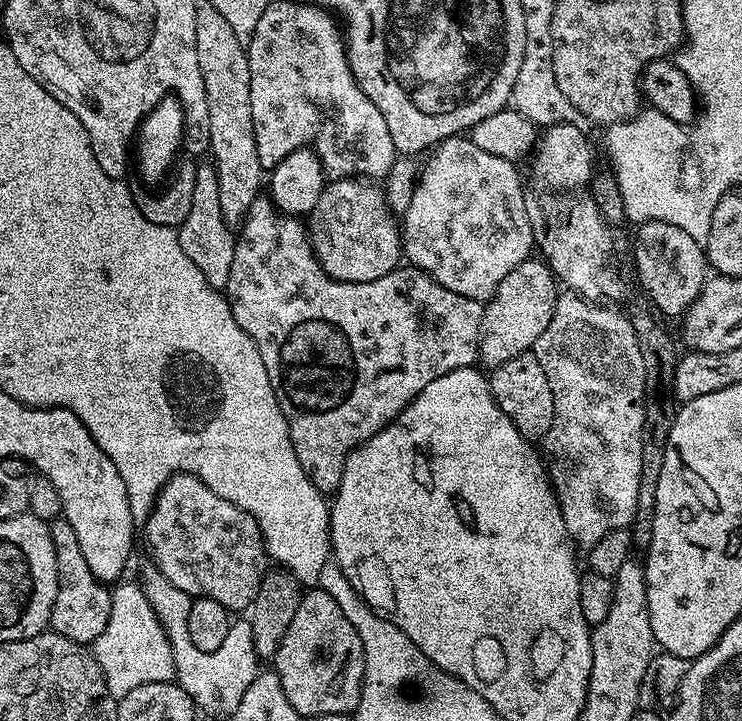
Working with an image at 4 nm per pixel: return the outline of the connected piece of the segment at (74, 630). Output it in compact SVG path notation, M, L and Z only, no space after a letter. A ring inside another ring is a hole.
M57 518L49 523L48 529L58 562L58 594L52 607L51 631L62 634L62 638L70 638L75 644L92 646L110 622L112 593L109 585L94 578L90 566L86 566L82 546L78 546L78 537L70 522Z

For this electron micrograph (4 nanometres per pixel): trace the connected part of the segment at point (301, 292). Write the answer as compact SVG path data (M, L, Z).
M257 198L250 206L244 223L239 225L226 299L234 314L234 322L238 322L238 326L250 336L254 346L258 346L258 354L262 354L262 362L266 362L266 374L270 374L270 386L274 386L278 406L282 410L282 414L286 418L286 426L290 430L294 454L298 454L298 462L302 462L302 470L306 470L310 482L314 482L316 489L325 494L335 493L336 488L339 487L344 467L352 451L370 438L374 438L401 412L405 412L413 398L422 394L422 390L426 390L426 386L430 386L430 382L442 378L442 374L471 369L480 358L482 322L484 321L484 304L481 301L466 298L462 294L454 294L454 290L446 290L446 286L442 286L434 278L430 278L420 268L411 266L395 268L390 274L386 274L374 282L336 280L324 272L319 256L312 249L309 229L297 217L283 215L268 198Z

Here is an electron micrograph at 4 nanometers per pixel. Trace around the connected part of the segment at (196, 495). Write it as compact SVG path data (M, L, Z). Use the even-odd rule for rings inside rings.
M178 472L164 484L164 489L156 498L156 505L146 521L148 527L148 552L152 555L151 563L178 590L193 598L205 596L222 602L229 613L237 614L251 609L254 598L266 575L264 563L270 557L264 546L264 536L260 533L260 523L246 510L226 502L206 482L189 472Z

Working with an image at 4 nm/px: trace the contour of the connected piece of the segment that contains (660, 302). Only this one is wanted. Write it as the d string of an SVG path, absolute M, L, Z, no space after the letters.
M657 220L639 225L635 231L636 276L645 292L643 295L661 317L683 317L704 288L706 257L701 241L690 238L690 234L686 234L686 230L678 230L678 226Z

